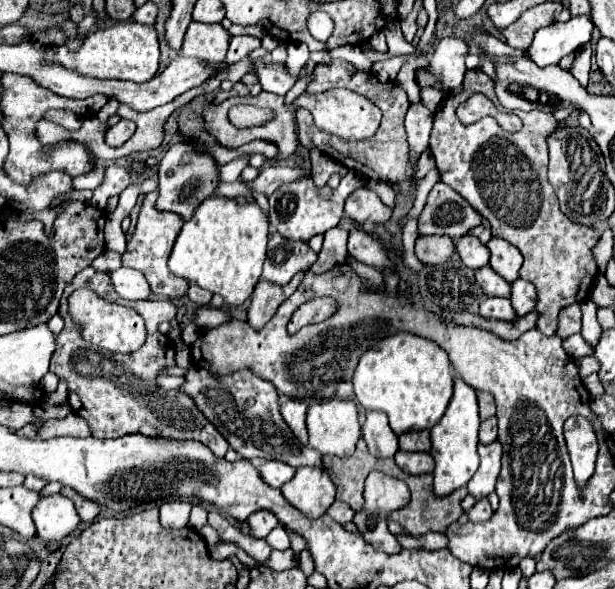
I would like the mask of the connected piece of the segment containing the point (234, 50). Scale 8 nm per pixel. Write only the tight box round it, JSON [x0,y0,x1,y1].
[226,36,260,62]

